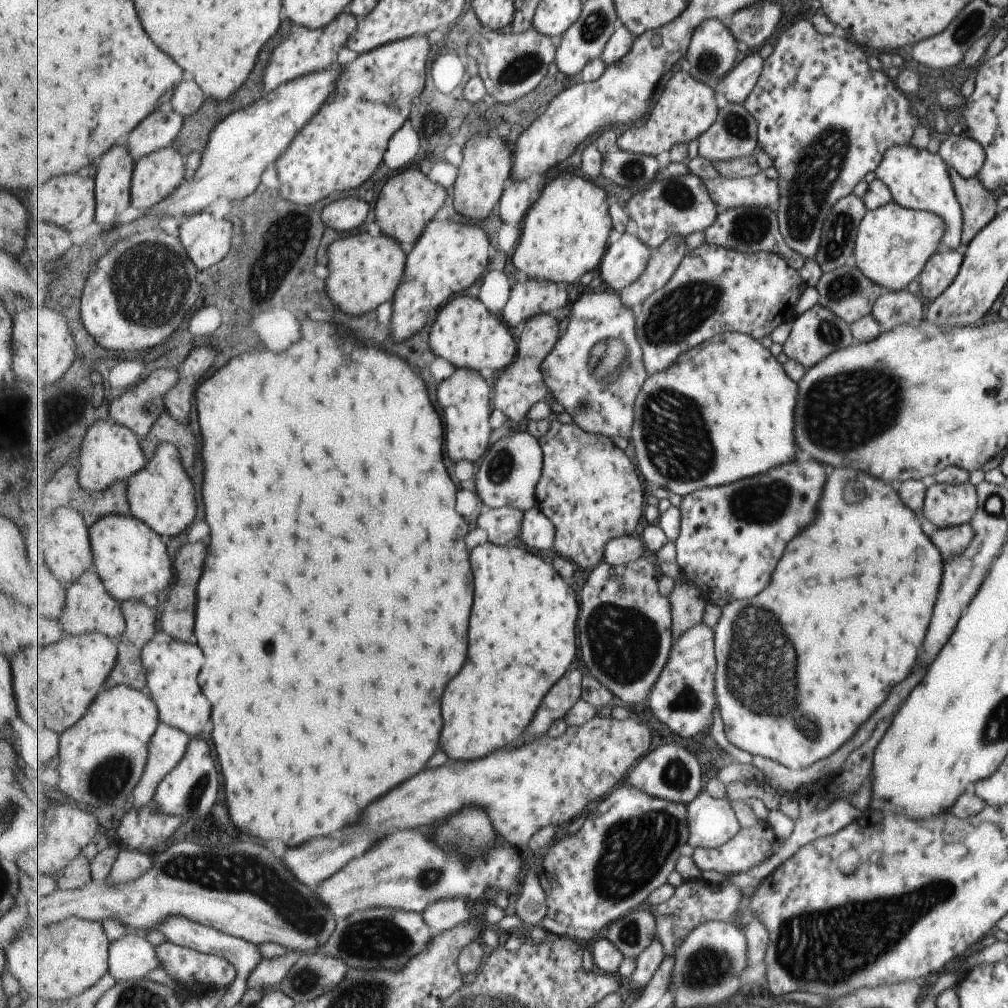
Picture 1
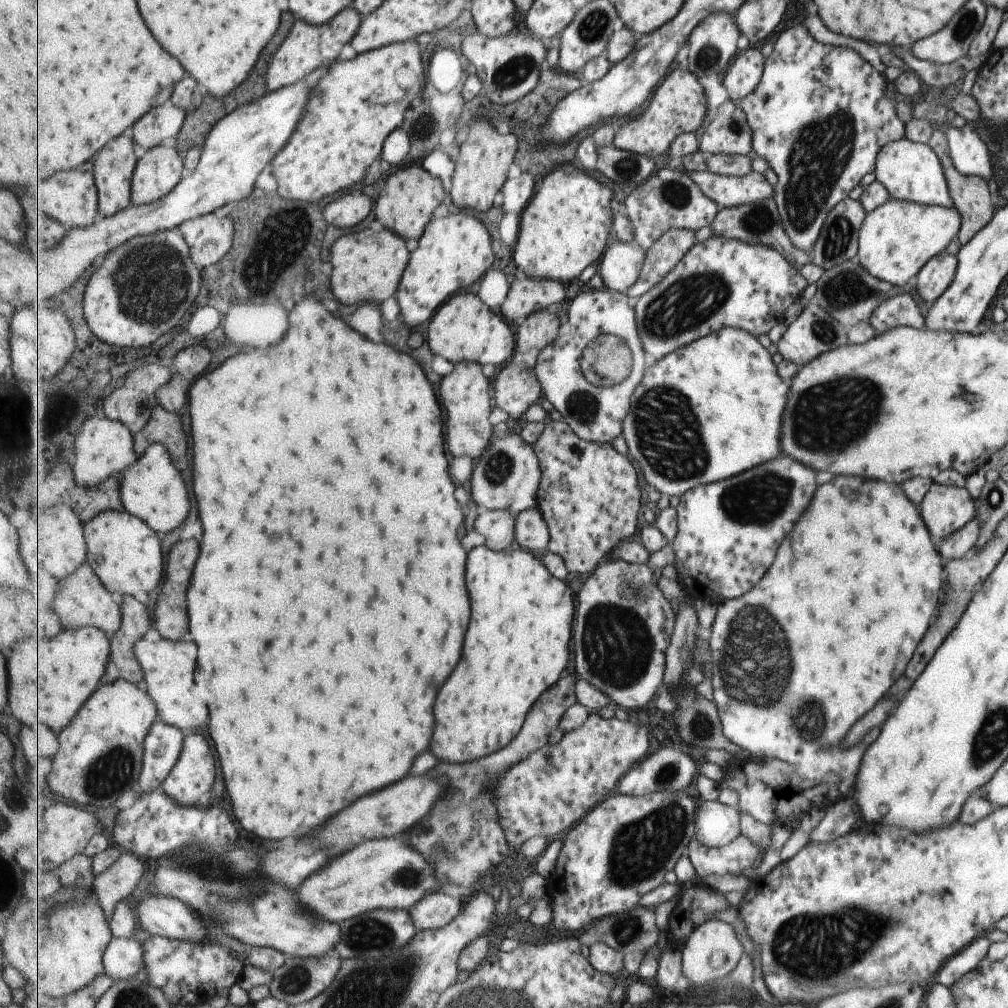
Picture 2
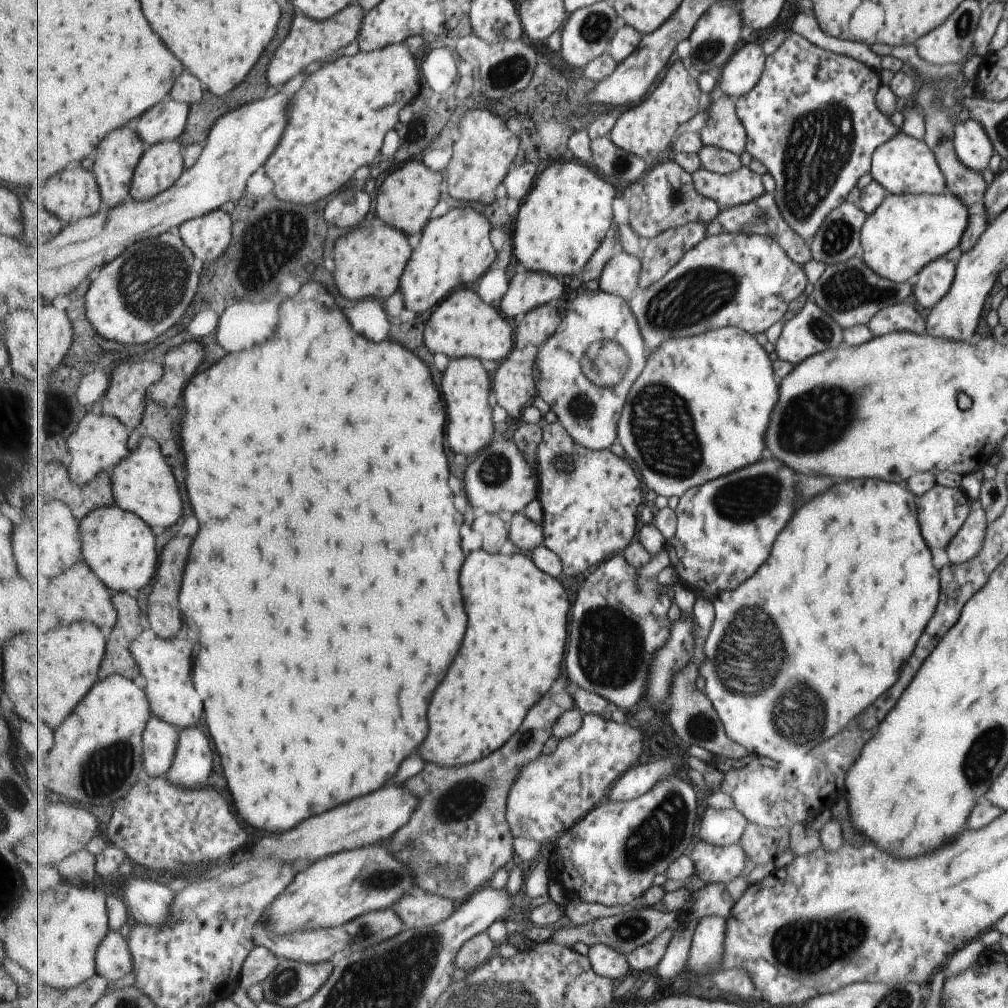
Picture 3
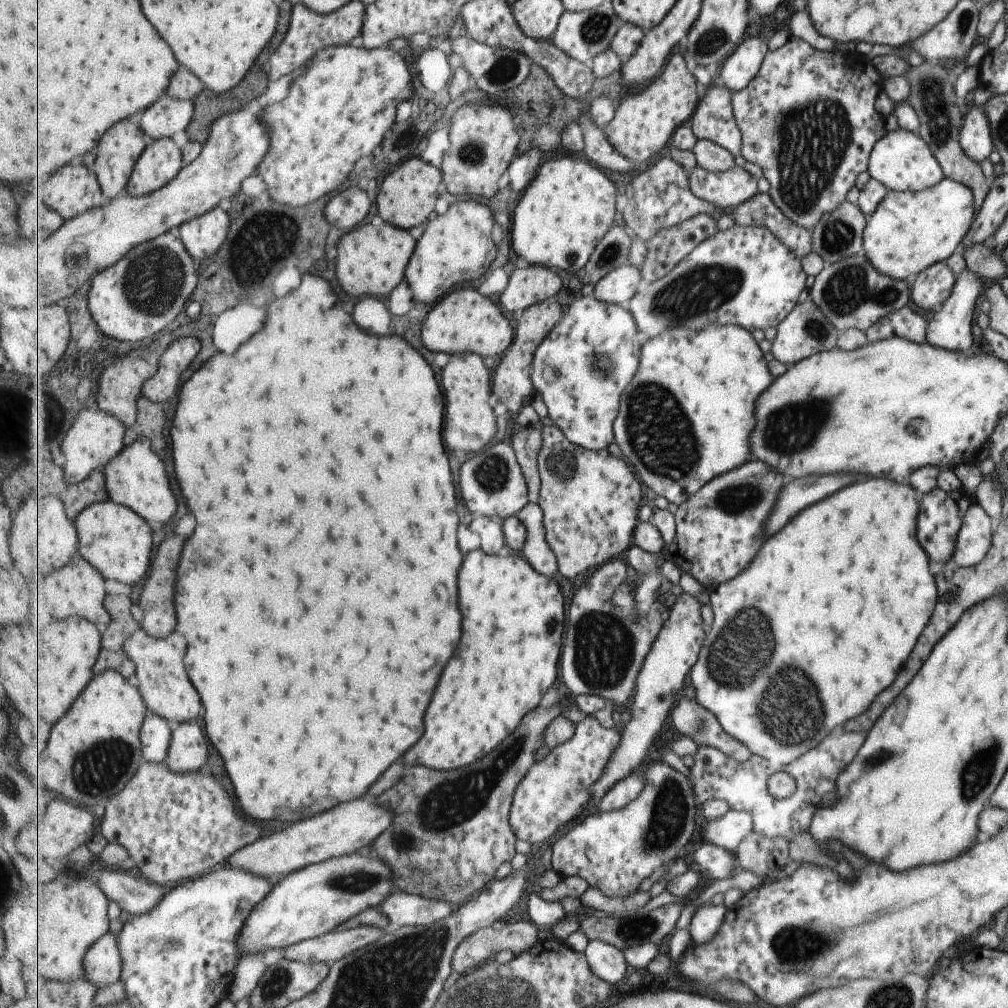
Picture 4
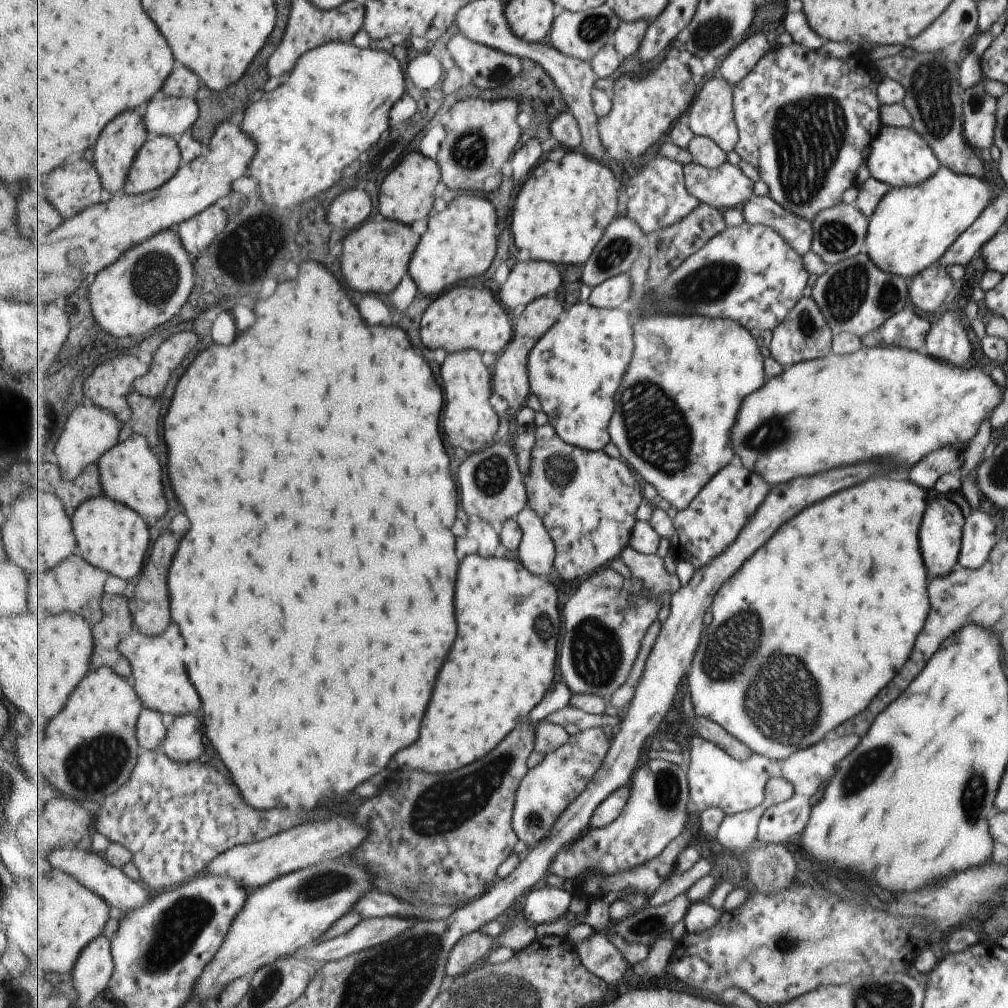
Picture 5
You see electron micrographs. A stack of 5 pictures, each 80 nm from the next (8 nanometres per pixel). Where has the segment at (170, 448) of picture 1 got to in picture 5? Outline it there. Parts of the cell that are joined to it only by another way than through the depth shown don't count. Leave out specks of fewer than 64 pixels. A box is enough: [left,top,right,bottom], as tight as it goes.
[97,435,167,519]

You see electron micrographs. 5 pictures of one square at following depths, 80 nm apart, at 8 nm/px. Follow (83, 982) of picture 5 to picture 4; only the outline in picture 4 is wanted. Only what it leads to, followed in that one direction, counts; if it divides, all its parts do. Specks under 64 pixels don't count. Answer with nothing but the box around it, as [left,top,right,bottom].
[86,934,123,988]

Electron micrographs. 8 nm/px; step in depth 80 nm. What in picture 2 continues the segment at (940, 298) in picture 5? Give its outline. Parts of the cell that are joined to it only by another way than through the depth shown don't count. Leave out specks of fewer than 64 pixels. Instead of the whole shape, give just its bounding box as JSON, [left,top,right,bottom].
[917,252,957,302]

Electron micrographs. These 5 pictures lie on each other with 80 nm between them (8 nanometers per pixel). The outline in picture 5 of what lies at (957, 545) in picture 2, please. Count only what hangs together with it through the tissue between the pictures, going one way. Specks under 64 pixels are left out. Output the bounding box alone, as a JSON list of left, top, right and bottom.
[957,510,995,569]

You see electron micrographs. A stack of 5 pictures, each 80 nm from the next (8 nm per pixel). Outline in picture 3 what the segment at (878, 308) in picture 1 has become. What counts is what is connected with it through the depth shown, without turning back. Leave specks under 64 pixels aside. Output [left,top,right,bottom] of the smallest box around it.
[866,300,925,337]

